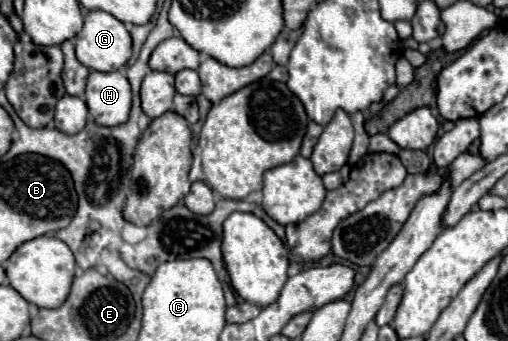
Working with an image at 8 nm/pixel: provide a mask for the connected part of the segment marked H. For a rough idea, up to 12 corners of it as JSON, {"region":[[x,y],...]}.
{"region":[[92,70],[86,104],[100,126],[128,120],[128,78]]}

